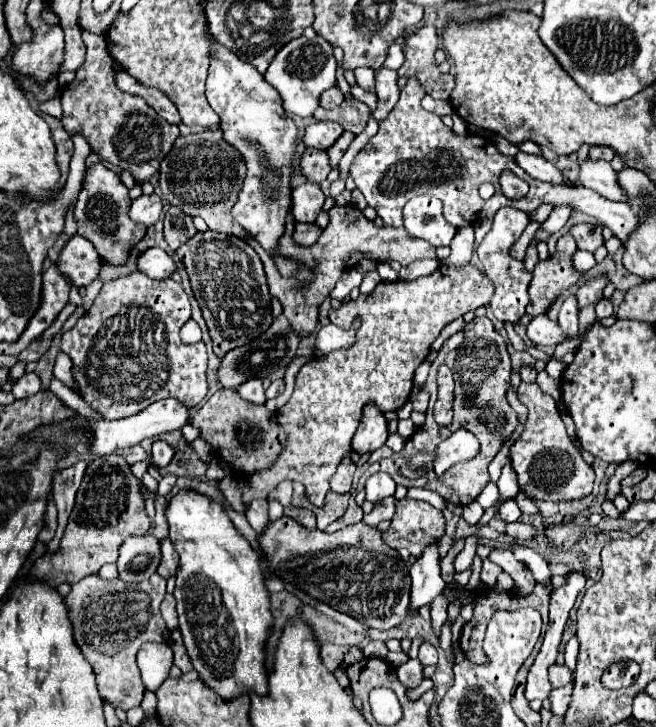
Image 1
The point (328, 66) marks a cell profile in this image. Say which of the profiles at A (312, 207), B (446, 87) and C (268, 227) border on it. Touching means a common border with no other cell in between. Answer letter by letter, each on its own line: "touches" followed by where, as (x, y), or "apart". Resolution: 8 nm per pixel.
A: apart
B: apart
C: touches (278, 93)

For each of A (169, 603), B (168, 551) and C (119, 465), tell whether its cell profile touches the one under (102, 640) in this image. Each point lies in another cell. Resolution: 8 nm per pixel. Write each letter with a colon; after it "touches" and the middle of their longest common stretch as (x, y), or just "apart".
A: touches (161, 615)
B: touches (161, 575)
C: touches (84, 578)

